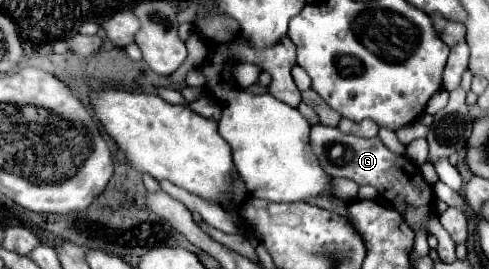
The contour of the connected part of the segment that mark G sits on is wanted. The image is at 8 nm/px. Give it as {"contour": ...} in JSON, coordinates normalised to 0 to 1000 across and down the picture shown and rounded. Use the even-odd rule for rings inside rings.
{"contour":[[[644,461],[636,476],[636,550],[648,580],[656,625],[673,654],[697,654],[730,677],[734,691],[755,684],[771,699],[775,729],[800,758],[808,781],[824,796],[824,818],[840,840],[873,848],[873,810],[881,796],[885,766],[885,699],[861,662],[861,647],[832,602],[812,595],[796,550],[783,543],[775,513],[734,513],[718,498],[701,498],[689,476],[673,476],[661,461]]]}

